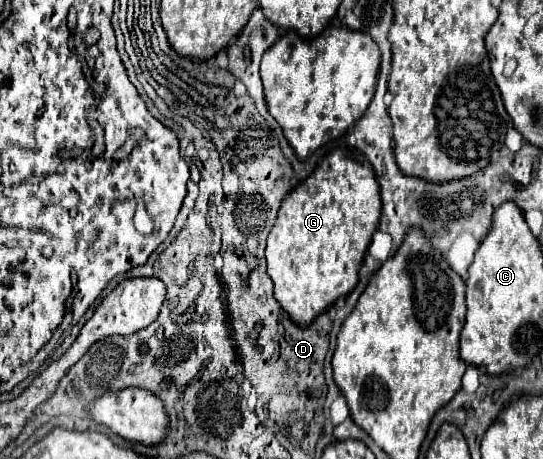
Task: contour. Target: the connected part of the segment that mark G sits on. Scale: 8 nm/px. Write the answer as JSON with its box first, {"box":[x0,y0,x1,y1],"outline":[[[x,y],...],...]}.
{"box":[267,148,381,324],"outline":[[[351,148],[349,150],[333,150],[315,170],[313,174],[295,186],[281,202],[277,222],[267,238],[267,274],[275,286],[275,298],[283,306],[283,310],[297,324],[309,324],[315,316],[325,312],[335,304],[337,298],[347,296],[357,284],[359,264],[367,252],[373,232],[377,230],[381,214],[381,198],[379,184],[375,180],[375,172],[369,160]]]}

